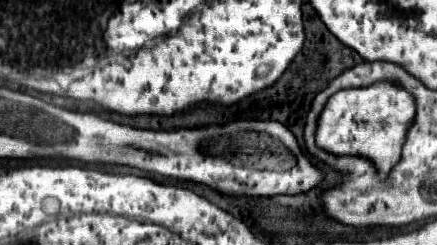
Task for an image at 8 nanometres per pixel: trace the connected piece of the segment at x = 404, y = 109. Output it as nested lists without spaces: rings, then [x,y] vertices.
[[[376,82],[368,88],[346,88],[336,92],[318,120],[316,144],[332,154],[358,154],[370,158],[380,176],[398,162],[408,126],[414,120],[414,96],[392,82]]]

